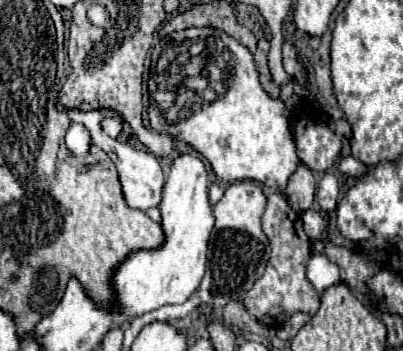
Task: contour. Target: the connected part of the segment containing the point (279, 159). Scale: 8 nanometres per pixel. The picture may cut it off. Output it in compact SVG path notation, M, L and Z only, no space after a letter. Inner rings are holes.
M234 67L234 77L226 83L224 95L220 95L212 103L200 103L200 107L196 107L196 111L192 111L192 115L188 115L188 119L180 119L180 123L176 123L176 127L172 127L172 123L152 123L152 129L166 131L174 137L180 135L182 141L192 145L196 151L200 151L210 161L214 173L224 183L250 179L250 181L258 181L270 189L284 191L292 173L300 165L300 157L296 155L296 143L294 143L294 135L292 135L292 119L294 119L294 115L284 105L284 101L272 99L266 93L266 89L260 83L260 73L256 67Z

